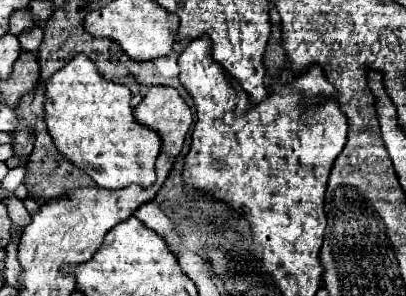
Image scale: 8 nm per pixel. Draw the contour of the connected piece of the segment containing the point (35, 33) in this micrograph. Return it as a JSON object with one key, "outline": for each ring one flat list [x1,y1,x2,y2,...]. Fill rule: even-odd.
{"outline":[[31,28,31,30,25,30,25,32,19,34,21,48,29,50,29,52,37,52,41,40,43,40,43,30,41,28]]}

